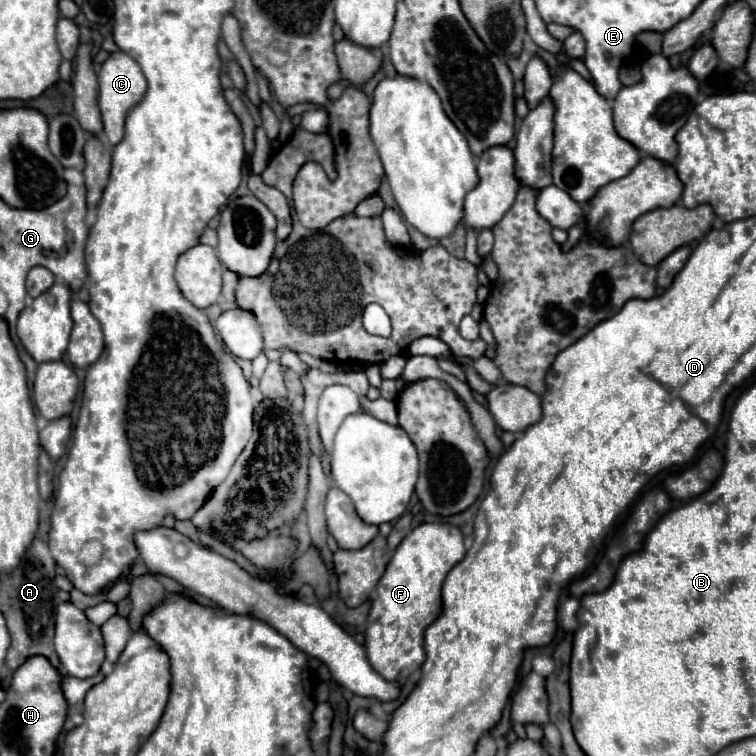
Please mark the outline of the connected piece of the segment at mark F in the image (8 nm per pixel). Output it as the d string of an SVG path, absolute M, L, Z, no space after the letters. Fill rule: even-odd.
M422 523L396 547L382 579L378 581L378 599L368 613L364 642L370 665L386 681L402 683L408 679L406 675L424 663L424 629L438 617L442 583L464 555L464 535L450 523Z

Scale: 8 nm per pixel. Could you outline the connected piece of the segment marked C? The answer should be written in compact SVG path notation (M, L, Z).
M114 51L102 63L98 71L98 83L100 83L100 111L102 111L102 121L104 121L104 135L110 141L110 145L116 145L122 141L122 135L124 135L126 113L146 93L146 79L142 75L142 69L130 55L126 55L124 51Z

